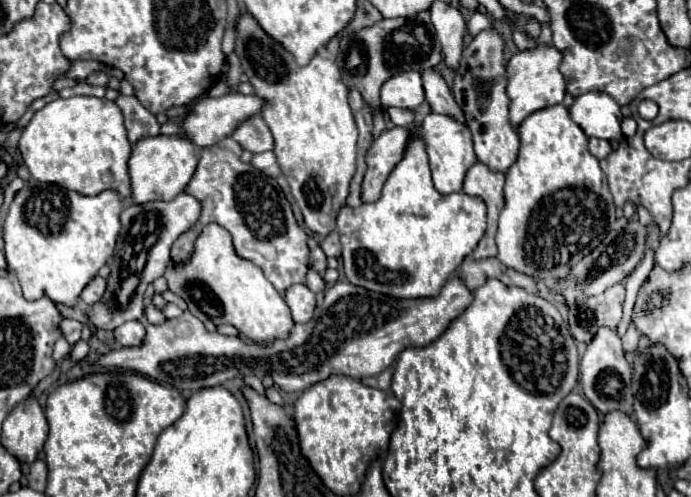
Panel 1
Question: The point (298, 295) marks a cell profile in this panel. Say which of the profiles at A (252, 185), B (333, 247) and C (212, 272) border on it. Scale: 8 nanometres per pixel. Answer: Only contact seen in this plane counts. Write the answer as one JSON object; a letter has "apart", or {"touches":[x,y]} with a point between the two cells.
{"A":{"touches":[293,284]},"B":"apart","C":{"touches":[289,309]}}

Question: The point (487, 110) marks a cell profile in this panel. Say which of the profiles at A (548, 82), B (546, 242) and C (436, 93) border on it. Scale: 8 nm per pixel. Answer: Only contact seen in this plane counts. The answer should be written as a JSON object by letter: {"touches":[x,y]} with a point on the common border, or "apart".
{"A":{"touches":[509,99]},"B":{"touches":[517,150]},"C":{"touches":[457,104]}}

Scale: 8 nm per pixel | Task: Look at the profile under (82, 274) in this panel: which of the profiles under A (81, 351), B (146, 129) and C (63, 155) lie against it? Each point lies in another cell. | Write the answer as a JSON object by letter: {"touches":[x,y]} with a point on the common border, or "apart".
{"A":"apart","B":"apart","C":{"touches":[70,189]}}

